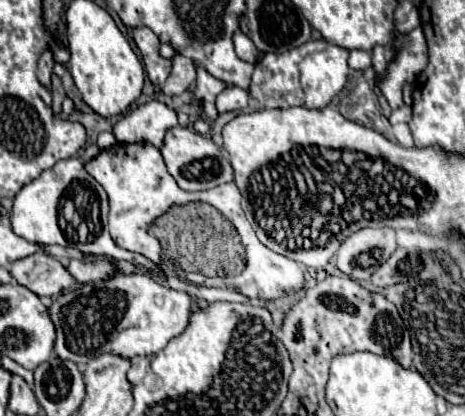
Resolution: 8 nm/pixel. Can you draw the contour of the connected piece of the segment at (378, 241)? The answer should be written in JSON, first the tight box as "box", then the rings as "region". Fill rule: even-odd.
{"box":[337,228,397,280],"region":[[[363,228],[347,236],[337,250],[337,268],[353,280],[367,280],[375,268],[359,268],[357,258],[363,252],[381,250],[381,262],[385,262],[397,248],[393,228]]]}

